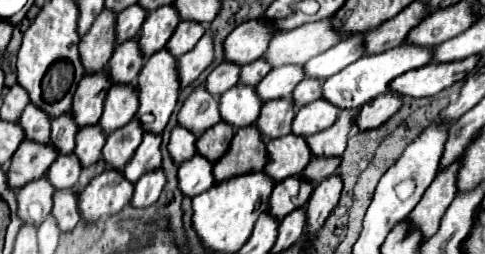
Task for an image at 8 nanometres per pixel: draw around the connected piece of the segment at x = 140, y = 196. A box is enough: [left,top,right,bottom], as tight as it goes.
[132,168,166,208]

